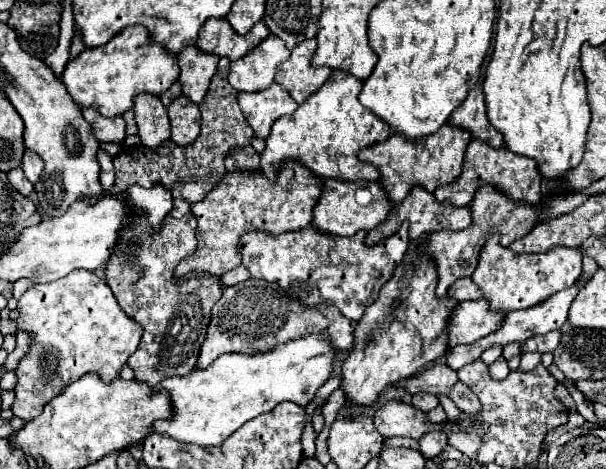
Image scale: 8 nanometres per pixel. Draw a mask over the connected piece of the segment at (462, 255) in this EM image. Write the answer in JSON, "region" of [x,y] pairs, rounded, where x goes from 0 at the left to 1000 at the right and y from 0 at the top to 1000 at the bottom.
{"region":[[[797,397],[794,405],[787,405],[774,448],[781,461],[781,478],[774,486],[757,490],[757,495],[734,490],[734,495],[708,499],[705,516],[691,529],[695,537],[708,542],[708,550],[715,554],[721,571],[721,584],[724,584],[721,631],[724,635],[731,635],[741,610],[751,606],[757,593],[771,593],[781,584],[787,567],[787,546],[797,520],[804,516],[804,507],[810,507],[814,499],[827,499],[827,520],[840,525],[847,512],[873,499],[873,490],[880,490],[880,482],[886,478],[886,439],[860,439],[853,431],[840,431],[830,414],[820,414],[820,405],[807,405],[807,397]]]}

